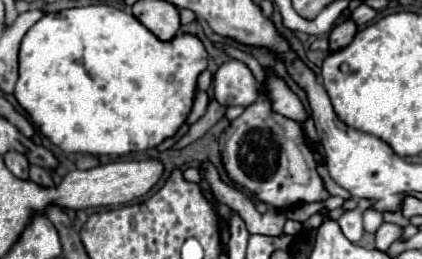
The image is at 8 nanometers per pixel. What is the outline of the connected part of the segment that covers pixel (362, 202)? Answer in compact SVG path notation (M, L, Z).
M360 199L355 209L346 211L338 223L342 227L342 233L352 241L352 243L358 243L360 237L364 235L363 227L363 215L364 212L371 206L371 200Z

